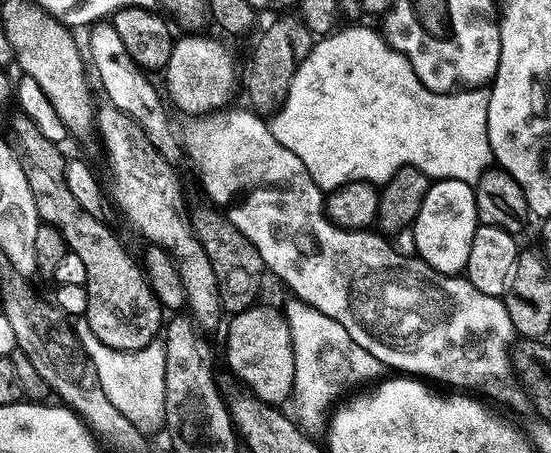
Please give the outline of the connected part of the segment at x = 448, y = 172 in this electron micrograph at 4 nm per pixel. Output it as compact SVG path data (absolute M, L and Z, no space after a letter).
M365 23L343 28L322 36L297 66L287 99L271 117L275 139L303 159L311 179L322 187L349 181L384 183L405 165L423 171L430 179L476 183L494 164L487 135L489 89L469 87L464 91L432 93L417 78L409 60L392 49L378 30L376 33L368 29Z

